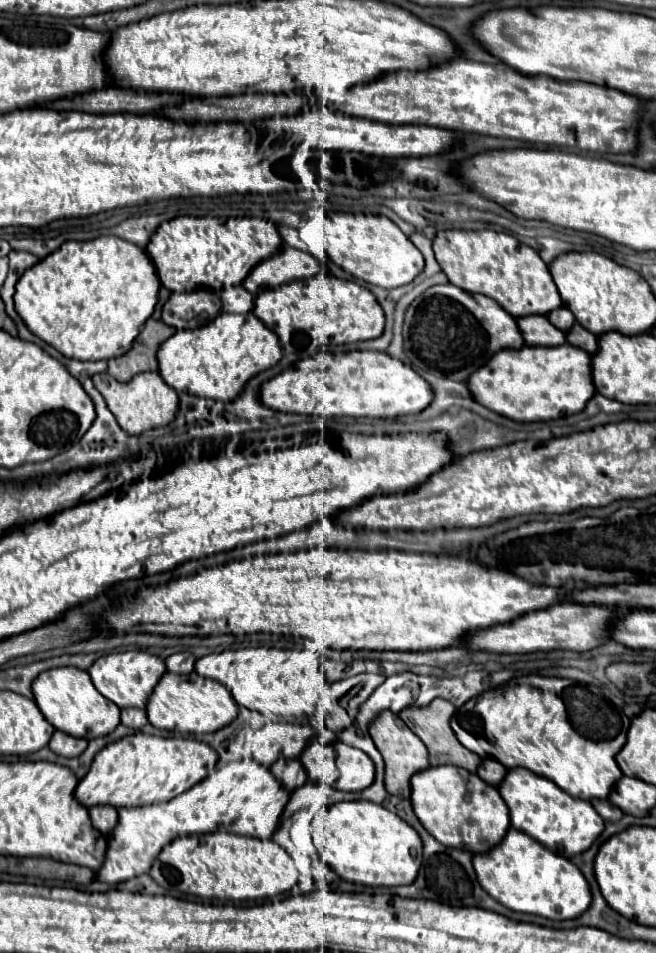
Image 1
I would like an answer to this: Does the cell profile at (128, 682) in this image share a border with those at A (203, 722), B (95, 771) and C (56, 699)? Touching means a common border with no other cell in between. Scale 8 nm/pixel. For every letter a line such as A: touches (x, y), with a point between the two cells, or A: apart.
A: touches (153, 690)
B: apart
C: touches (100, 692)

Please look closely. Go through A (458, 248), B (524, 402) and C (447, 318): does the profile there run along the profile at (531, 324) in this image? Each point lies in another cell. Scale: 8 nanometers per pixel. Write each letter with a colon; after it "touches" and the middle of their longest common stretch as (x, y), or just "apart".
A: touches (531, 314)
B: touches (545, 345)
C: touches (519, 331)

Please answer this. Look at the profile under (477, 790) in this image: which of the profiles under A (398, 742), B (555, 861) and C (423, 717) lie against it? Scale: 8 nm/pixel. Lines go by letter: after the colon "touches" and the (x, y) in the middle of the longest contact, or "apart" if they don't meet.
A: touches (412, 777)
B: touches (495, 845)
C: touches (454, 765)

